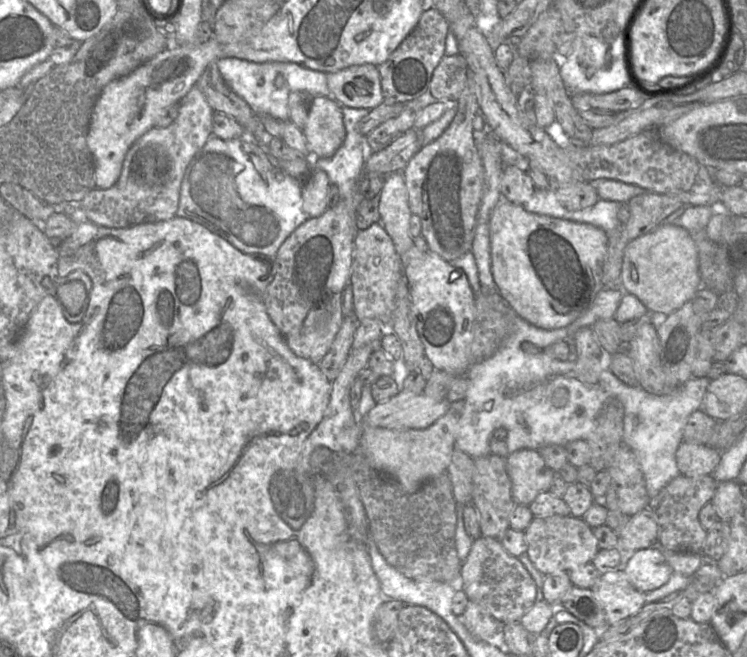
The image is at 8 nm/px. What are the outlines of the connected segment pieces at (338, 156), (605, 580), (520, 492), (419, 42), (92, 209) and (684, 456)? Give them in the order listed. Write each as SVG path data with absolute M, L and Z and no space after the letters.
M342 106L346 138L337 152L329 158L312 157L313 170L324 171L330 182L340 191L340 200L352 196L363 177L363 169L370 150L367 137L357 130L357 124L370 110Z
M624 571L601 574L591 589L606 613L608 625L637 614L646 604L646 593L637 590Z
M519 449L506 458L506 471L512 484L512 497L516 505L530 505L542 492L550 491L556 472L548 467L538 450Z
M428 4L417 26L388 59L378 66L383 102L406 104L429 90L433 72L445 55L446 38L450 30L446 17Z
M194 85L178 103L178 116L172 124L166 128L151 128L131 145L117 182L108 189L94 189L79 202L86 221L120 229L175 217L186 168L212 136L213 113L202 92Z
M683 441L676 452L676 462L684 476L712 475L720 463L721 454L718 449L705 444Z

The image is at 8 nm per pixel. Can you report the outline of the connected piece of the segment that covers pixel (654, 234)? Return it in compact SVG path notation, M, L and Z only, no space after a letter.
M660 224L628 243L621 271L622 290L636 296L649 312L669 315L701 287L698 252L690 233L674 224Z

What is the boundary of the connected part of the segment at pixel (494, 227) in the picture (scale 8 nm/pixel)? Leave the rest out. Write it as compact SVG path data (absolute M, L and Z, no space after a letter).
M500 199L490 220L490 248L493 279L497 289L516 313L542 329L563 328L584 314L597 293L604 289L603 262L608 236L594 225L527 212L523 205Z

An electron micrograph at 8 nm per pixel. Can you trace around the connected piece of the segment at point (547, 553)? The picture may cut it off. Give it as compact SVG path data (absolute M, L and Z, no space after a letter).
M573 515L534 517L525 530L525 537L528 544L527 554L535 568L543 575L568 572L579 565L592 562L599 550L593 528L583 518Z

